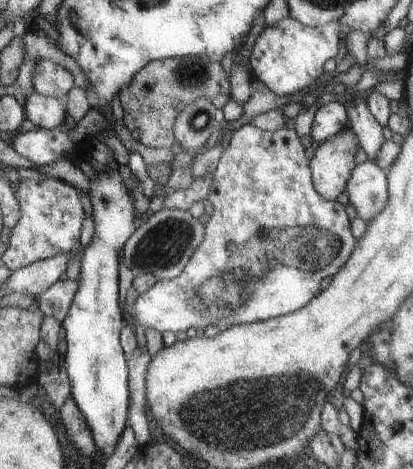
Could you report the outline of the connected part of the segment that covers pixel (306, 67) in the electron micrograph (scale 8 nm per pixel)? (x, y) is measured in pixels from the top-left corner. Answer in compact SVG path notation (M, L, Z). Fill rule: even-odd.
M291 16L274 25L265 26L250 50L248 63L252 67L252 73L277 95L291 95L305 89L323 74L325 61L339 53L339 29L341 24L337 20L311 27Z

